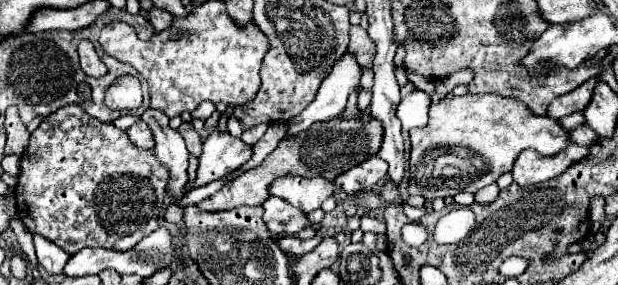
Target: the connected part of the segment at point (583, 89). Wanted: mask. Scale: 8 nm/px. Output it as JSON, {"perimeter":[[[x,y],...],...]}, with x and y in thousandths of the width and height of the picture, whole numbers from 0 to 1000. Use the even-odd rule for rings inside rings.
{"perimeter":[[[956,274],[956,281],[950,281],[943,302],[937,302],[937,316],[898,344],[898,351],[888,365],[888,379],[885,379],[885,407],[898,414],[898,421],[908,421],[908,414],[917,407],[917,400],[947,386],[950,365],[956,358],[956,330],[960,330],[963,295],[966,295],[966,274]]]}

